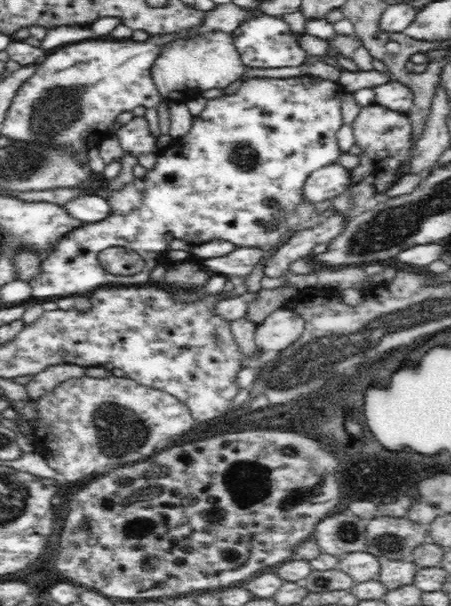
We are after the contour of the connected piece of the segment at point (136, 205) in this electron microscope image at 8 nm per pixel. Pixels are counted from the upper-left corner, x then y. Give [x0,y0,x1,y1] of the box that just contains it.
[27,75,343,300]

